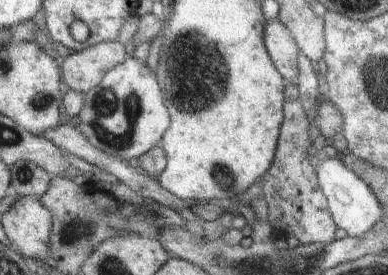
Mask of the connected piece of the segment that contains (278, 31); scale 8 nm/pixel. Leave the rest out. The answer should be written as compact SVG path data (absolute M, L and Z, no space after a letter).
M267 21L266 46L274 65L291 85L297 85L299 75L299 47L291 32L279 21Z

